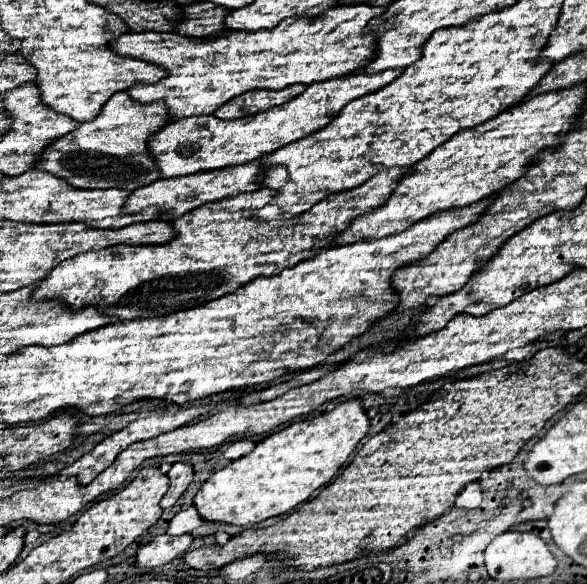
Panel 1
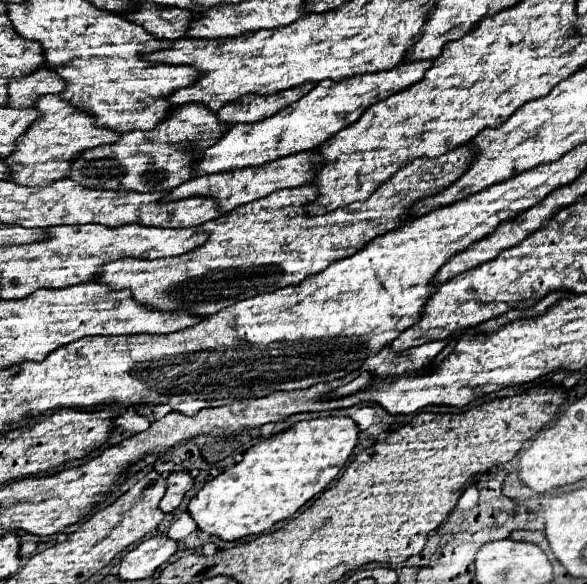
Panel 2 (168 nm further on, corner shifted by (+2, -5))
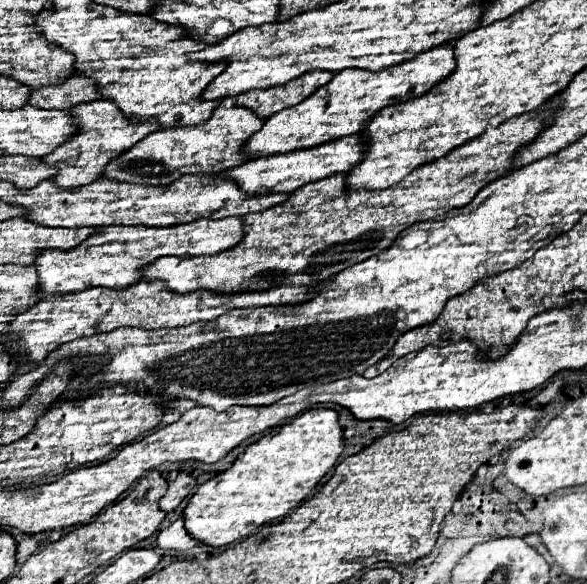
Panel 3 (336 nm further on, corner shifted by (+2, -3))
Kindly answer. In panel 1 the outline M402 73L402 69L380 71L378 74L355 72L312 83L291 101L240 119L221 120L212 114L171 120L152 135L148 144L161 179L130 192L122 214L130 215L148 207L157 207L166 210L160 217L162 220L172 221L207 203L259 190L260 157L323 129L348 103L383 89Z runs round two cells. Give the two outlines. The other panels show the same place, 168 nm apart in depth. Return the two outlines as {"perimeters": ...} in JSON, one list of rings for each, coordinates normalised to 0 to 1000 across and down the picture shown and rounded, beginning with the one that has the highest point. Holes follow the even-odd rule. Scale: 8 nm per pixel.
{"perimeters":[[[[685,118],[647,122],[644,127],[605,123],[588,132],[532,142],[496,173],[409,204],[376,205],[361,195],[291,205],[254,238],[256,265],[266,276],[274,305],[305,305],[342,293],[416,283],[550,221],[567,209],[593,176],[652,152],[685,125]]],[[[438,272],[426,279],[416,279],[416,283],[399,283],[363,293],[342,293],[339,298],[305,301],[305,305],[274,305],[267,312],[257,313],[257,317],[221,329],[220,339],[208,356],[208,366],[221,368],[252,354],[267,354],[271,360],[283,360],[273,372],[276,377],[293,378],[353,348],[373,346],[378,341],[441,325],[445,289],[446,277]]]]}

